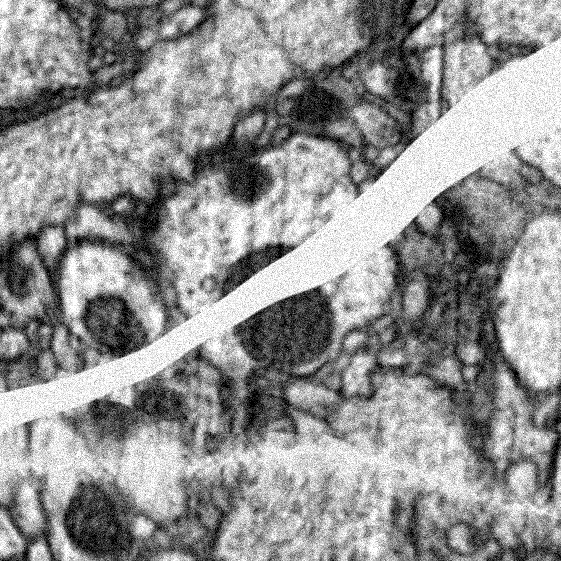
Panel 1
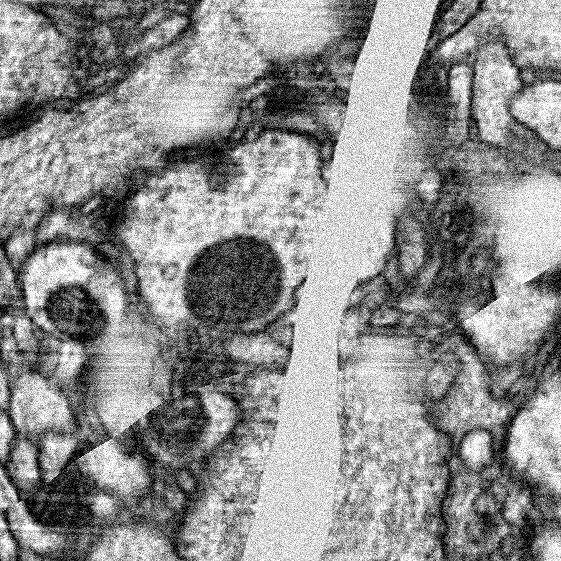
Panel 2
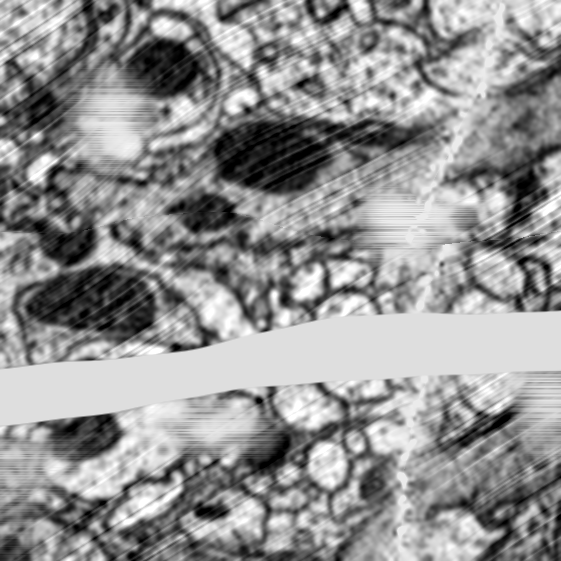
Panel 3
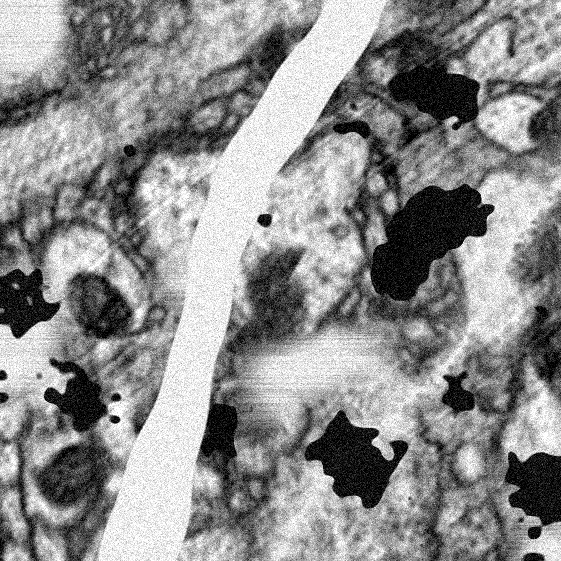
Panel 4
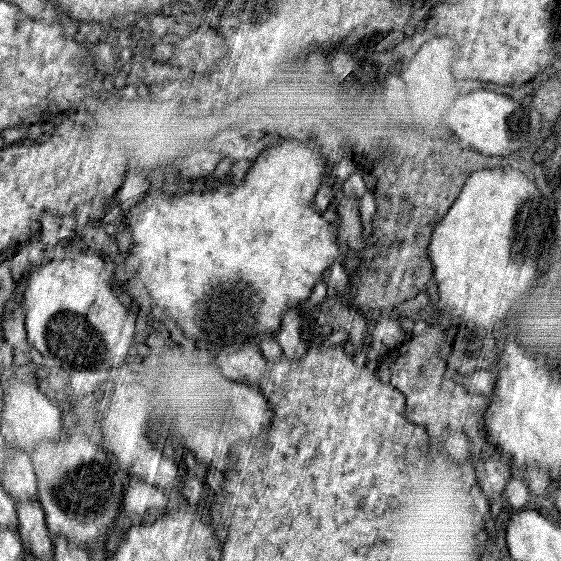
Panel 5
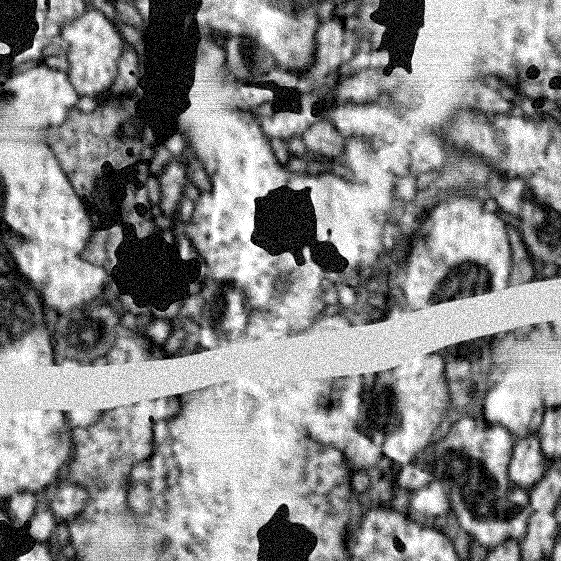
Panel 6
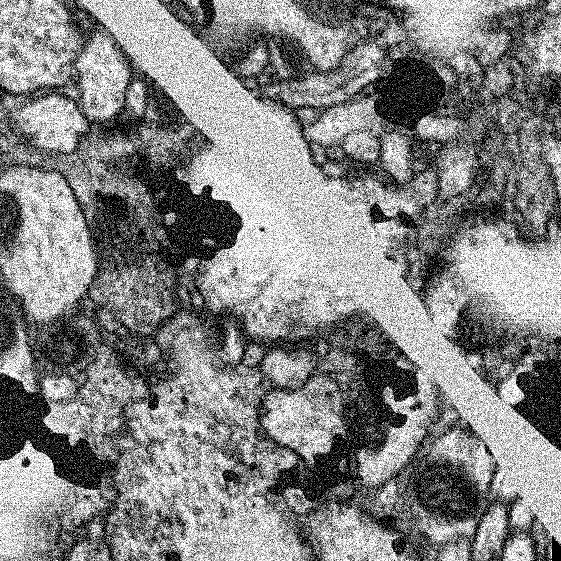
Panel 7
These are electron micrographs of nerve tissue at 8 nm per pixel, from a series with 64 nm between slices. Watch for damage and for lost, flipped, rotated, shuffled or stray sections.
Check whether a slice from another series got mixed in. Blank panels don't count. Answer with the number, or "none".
3

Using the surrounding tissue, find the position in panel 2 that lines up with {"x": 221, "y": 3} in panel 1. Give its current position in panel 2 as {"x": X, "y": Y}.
{"x": 201, "y": 8}

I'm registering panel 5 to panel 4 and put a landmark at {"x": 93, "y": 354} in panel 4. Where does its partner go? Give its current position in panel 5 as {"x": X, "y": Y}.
{"x": 68, "y": 388}

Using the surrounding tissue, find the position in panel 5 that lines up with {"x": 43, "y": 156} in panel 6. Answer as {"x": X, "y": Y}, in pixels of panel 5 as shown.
{"x": 476, "y": 182}

